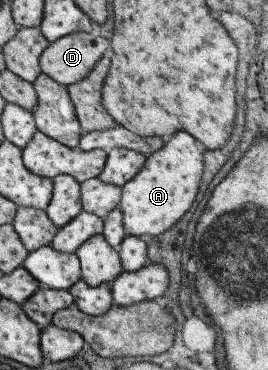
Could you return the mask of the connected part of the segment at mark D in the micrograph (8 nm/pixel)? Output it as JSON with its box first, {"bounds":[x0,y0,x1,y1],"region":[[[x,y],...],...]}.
{"bounds":[40,33,110,87],"region":[[[72,33],[48,45],[40,57],[41,72],[67,87],[83,78],[110,48],[104,36]]]}

